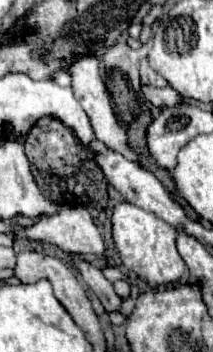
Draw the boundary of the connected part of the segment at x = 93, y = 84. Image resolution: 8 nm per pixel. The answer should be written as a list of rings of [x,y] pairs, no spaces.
[[[86,55],[86,57],[80,57],[74,61],[74,65],[68,69],[68,73],[72,75],[72,91],[76,95],[76,99],[80,101],[82,109],[86,111],[86,115],[90,117],[90,123],[94,127],[94,133],[100,141],[104,141],[112,151],[124,155],[128,161],[134,161],[140,165],[140,155],[130,147],[128,143],[128,135],[126,135],[126,129],[122,127],[122,123],[118,121],[116,113],[114,113],[114,107],[110,105],[110,93],[106,89],[106,83],[100,75],[100,69],[98,69],[98,59],[92,57],[92,55]]]

